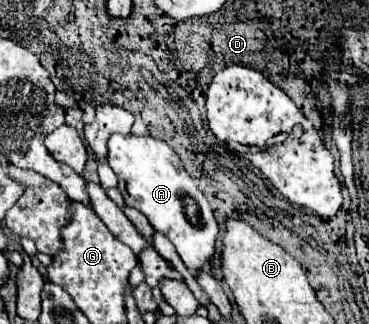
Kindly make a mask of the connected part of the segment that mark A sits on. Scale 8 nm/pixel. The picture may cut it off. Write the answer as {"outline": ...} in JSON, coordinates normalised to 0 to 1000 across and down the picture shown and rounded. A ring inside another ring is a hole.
{"outline":[[[309,410],[293,429],[293,503],[320,540],[320,559],[336,559],[341,633],[390,657],[407,694],[439,713],[472,750],[488,799],[520,836],[520,849],[531,849],[542,830],[569,830],[580,738],[591,731],[591,688],[558,608],[504,534],[477,466],[450,435],[417,429],[412,417]]]}

